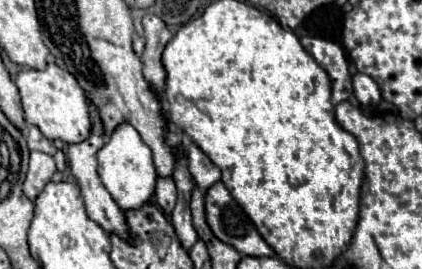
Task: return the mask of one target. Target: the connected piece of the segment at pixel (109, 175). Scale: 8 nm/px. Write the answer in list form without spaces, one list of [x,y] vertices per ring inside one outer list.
[[[127,123],[119,125],[119,129],[115,129],[115,133],[107,139],[103,149],[97,153],[97,159],[99,159],[101,183],[111,193],[113,201],[121,207],[121,211],[141,209],[145,203],[151,201],[157,181],[151,149],[143,143],[139,133],[131,125]]]

